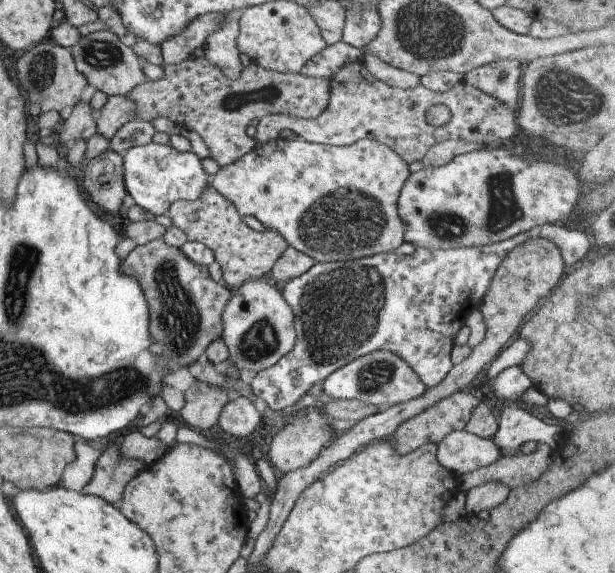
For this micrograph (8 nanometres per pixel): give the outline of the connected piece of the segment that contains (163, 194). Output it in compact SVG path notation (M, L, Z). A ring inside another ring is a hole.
M147 143L127 149L123 161L123 184L134 203L153 216L166 214L168 206L176 200L193 200L209 183L210 177L200 168L199 157L194 153L179 152L170 146Z

